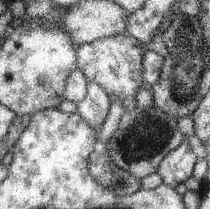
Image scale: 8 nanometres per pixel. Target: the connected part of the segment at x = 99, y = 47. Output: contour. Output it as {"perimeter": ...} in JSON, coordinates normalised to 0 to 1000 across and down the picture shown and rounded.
{"perimeter":[[[614,153],[390,211],[371,234],[371,325],[419,373],[424,397],[476,397],[524,455],[567,483],[619,464],[648,483],[648,435],[686,426],[676,397],[676,273],[686,230],[671,201]]]}

